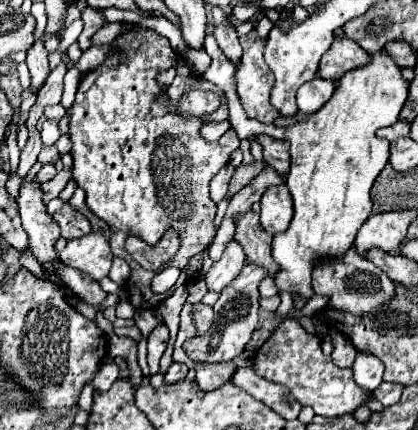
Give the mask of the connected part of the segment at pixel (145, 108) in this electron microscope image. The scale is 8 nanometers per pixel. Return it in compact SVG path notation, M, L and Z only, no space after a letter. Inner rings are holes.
M130 24L126 32L114 38L112 48L114 50L106 58L118 60L118 66L110 66L106 62L104 66L88 72L80 80L72 108L68 108L68 118L70 118L68 136L72 140L70 154L74 158L72 178L86 192L86 206L110 226L110 232L112 232L110 246L112 246L114 256L124 258L132 268L132 274L126 282L130 304L134 308L156 308L164 298L172 294L172 290L166 294L152 292L150 282L156 274L144 270L138 262L132 260L132 256L128 256L128 252L124 250L124 240L128 234L136 234L148 244L156 244L166 228L176 228L180 232L182 244L180 244L178 254L170 260L170 266L176 266L182 270L176 286L186 284L188 282L184 274L186 262L194 254L202 252L214 240L214 234L216 234L214 224L212 224L216 216L216 202L210 198L208 184L216 176L216 172L230 160L230 154L240 146L240 138L236 130L230 128L230 132L226 132L218 142L210 144L202 140L198 134L198 128L204 120L186 118L178 114L178 110L164 112L164 108L156 104L156 94L162 90L158 86L158 74L168 68L178 68L180 64L180 56L176 56L168 38L140 24Z

